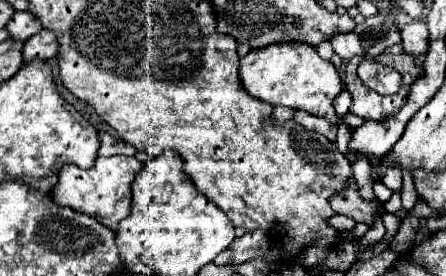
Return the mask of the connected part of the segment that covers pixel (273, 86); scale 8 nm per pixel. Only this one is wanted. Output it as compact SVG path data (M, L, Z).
M274 43L264 49L250 51L240 59L238 77L250 97L274 107L282 105L300 109L322 119L324 107L332 105L334 97L342 91L342 79L334 65L330 61L324 61L314 47L306 47L306 43Z

